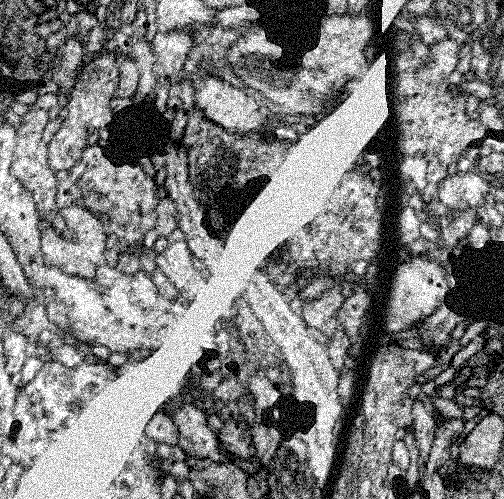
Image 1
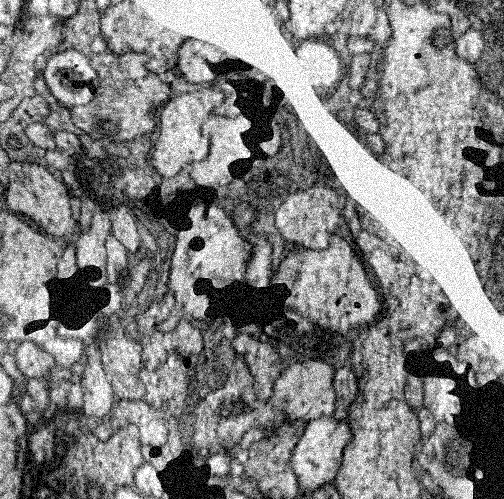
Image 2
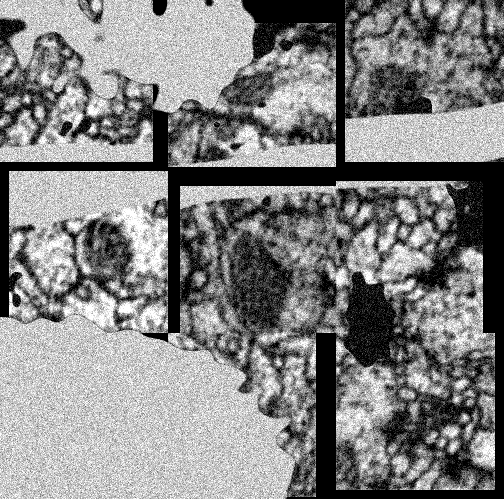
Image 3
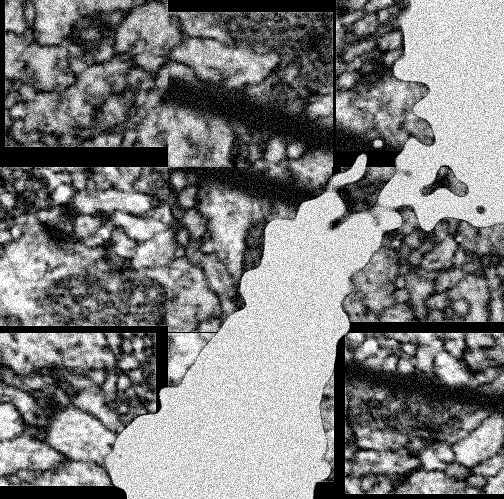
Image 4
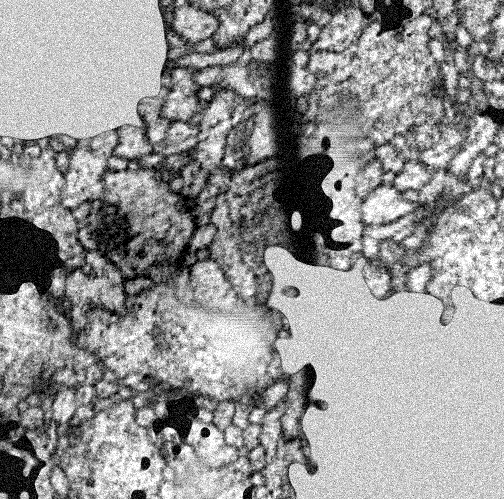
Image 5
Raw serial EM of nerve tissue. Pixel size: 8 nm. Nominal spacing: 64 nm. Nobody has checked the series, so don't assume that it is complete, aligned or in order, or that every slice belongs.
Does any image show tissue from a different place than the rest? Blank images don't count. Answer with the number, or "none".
2

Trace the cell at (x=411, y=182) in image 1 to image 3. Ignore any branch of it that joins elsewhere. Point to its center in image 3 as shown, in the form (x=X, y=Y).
(x=405, y=207)

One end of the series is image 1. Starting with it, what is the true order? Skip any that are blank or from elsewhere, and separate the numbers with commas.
1, 4, 5, 3

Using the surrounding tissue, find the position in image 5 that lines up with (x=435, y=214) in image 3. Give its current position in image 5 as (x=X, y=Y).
(x=417, y=157)

